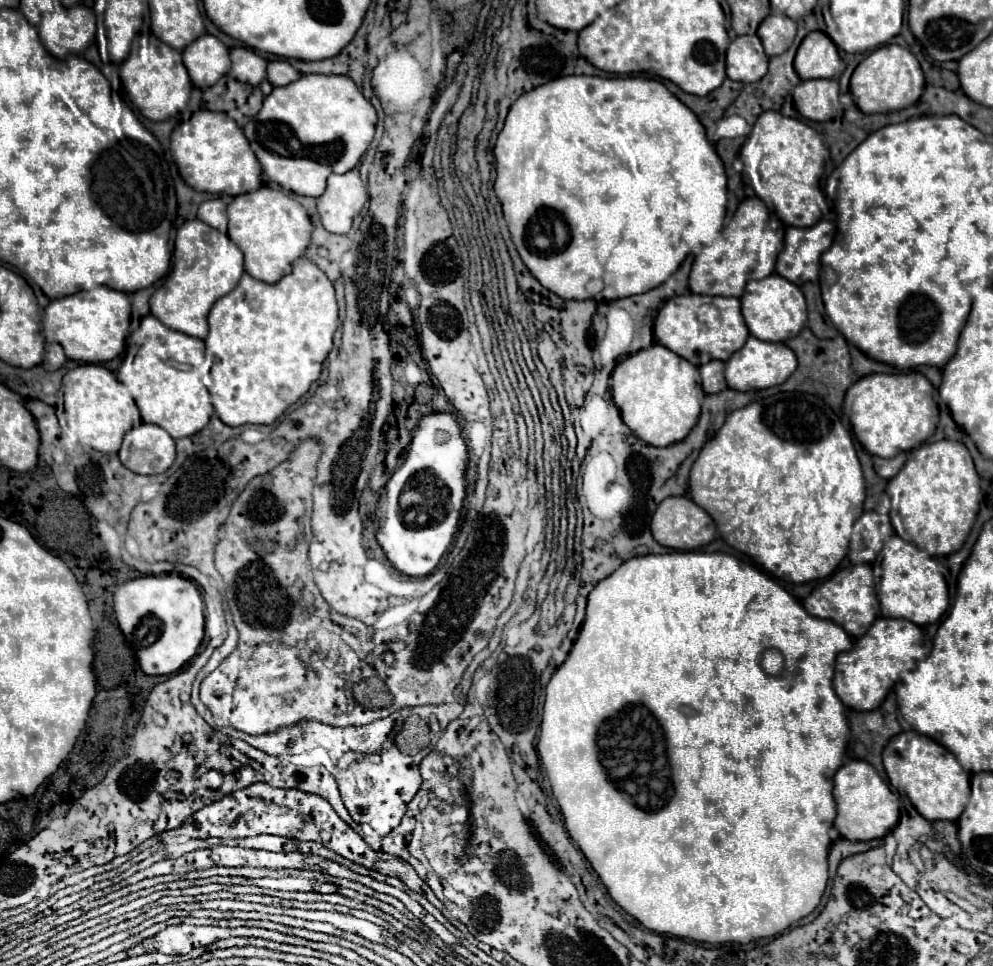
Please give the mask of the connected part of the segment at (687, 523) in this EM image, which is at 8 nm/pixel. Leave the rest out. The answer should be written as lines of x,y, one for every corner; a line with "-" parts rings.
672,496
672,498
662,500
652,516
650,528
658,544
674,548
674,550
698,550
710,544
716,536
716,524
712,516
704,508
694,504
690,496

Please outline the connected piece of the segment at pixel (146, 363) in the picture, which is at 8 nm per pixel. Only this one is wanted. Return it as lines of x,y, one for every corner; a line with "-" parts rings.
152,314
127,339
118,378
128,386
140,416
148,424
166,428
170,436
186,438
200,432
214,412
206,384
212,375
212,358
206,356
206,342
166,328

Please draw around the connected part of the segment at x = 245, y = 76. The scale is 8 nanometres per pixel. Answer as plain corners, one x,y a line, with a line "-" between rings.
232,48
230,60
232,60
230,76
234,76
238,82
258,86
262,80
266,80
266,60
258,56
254,50

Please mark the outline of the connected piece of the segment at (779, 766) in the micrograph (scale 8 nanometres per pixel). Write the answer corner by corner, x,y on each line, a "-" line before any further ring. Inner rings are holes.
672,552
672,554
662,554
662,556
654,556
654,558
664,558
664,560
646,560
646,558
650,558
650,556
636,556
636,558
630,558
630,560
626,560
626,562
624,562
624,564
620,564
620,566
618,566
618,568
616,568
616,570
614,570
614,572
612,572
612,574
610,574
610,576
608,576
608,578
604,578
604,580
600,580
600,582
598,582
598,584
596,584
596,588
594,588
594,590
592,590
592,592
590,592
590,596
588,596
588,606
586,606
586,618
584,618
584,624
582,624
582,628
580,628
580,632
578,632
578,638
576,638
576,640
574,640
574,646
572,646
572,650
570,650
570,654
568,654
568,658
566,658
566,660
564,660
564,664
562,664
562,666
560,666
560,668
558,668
558,670
556,670
556,672
554,672
554,676
552,676
552,678
550,678
550,682
548,682
548,686
546,686
546,702
544,702
544,712
542,712
542,724
540,724
540,738
538,738
538,746
536,746
536,748
538,748
538,756
540,756
540,762
542,762
542,766
544,766
544,768
546,768
546,774
548,774
548,780
550,780
550,786
552,786
552,794
554,794
554,798
556,798
556,800
558,800
558,804
560,804
560,810
562,810
562,814
564,814
564,824
566,824
566,830
568,830
568,834
570,834
570,836
572,836
572,840
574,840
574,842
576,842
576,844
578,844
578,848
580,848
580,850
582,850
582,852
584,852
584,856
586,856
586,858
588,858
588,862
590,862
590,864
592,864
592,868
594,868
594,872
596,872
596,874
598,874
598,876
600,876
600,880
602,880
602,884
604,884
604,886
606,886
606,890
608,890
608,894
610,894
610,898
612,898
612,900
614,900
614,902
616,902
616,904
618,904
618,906
620,906
620,908
624,908
624,910
626,910
626,912
628,912
628,914
630,914
630,916
634,916
634,918
636,918
636,920
638,920
638,922
640,922
640,924
642,924
642,926
646,926
646,928
648,928
648,930
654,930
654,932
660,932
660,934
670,934
670,936
678,936
678,938
684,938
684,940
694,940
694,942
708,942
708,944
724,944
724,942
736,942
736,944
748,944
748,942
754,942
754,940
760,940
760,938
772,938
772,936
776,936
776,934
780,934
780,932
784,932
784,930
788,930
788,928
790,928
790,926
792,926
792,924
794,924
794,922
798,922
798,920
802,920
802,918
804,918
804,916
808,916
808,914
810,914
810,912
812,912
812,910
814,910
814,908
816,908
816,906
818,906
818,904
820,904
820,898
822,898
822,894
824,894
824,890
826,890
826,882
828,882
828,846
830,846
830,842
832,842
832,840
830,840
830,828
832,828
832,824
834,824
834,816
836,816
836,800
834,800
834,796
832,796
832,788
834,788
834,782
832,782
832,778
834,778
834,772
836,772
836,770
838,770
838,768
840,768
840,766
842,766
842,756
844,756
844,750
846,750
846,740
848,740
848,722
846,722
846,716
844,716
844,712
846,712
846,708
844,708
844,704
842,704
842,702
840,702
840,700
838,700
838,696
836,696
836,692
834,692
834,686
832,686
832,676
834,676
834,662
836,662
836,656
838,656
838,654
840,654
840,652
846,652
846,650
850,650
850,648
852,648
852,638
850,638
850,636
848,636
848,634
846,634
846,632
844,632
844,630
842,630
842,626
838,626
838,624
834,624
834,622
832,622
832,620
822,620
822,618
814,618
814,616
810,616
810,614
808,614
808,612
806,612
806,610
804,610
804,606
802,606
802,604
800,604
800,602
798,602
798,600
796,600
796,598
794,598
794,596
792,596
792,594
788,594
788,592
786,592
786,590
784,590
784,588
782,588
782,586
780,586
780,584
776,584
776,582
774,582
774,580
770,580
770,578
768,578
768,576
766,576
766,574
762,574
762,572
760,572
760,570
758,570
758,568
754,568
754,566
752,566
752,564
746,564
746,562
742,562
742,560
738,560
738,558
736,558
736,556
730,556
730,554
724,554
724,552
712,552
712,554
708,554
708,552
-
768,648
776,648
776,650
780,650
780,652
782,652
782,654
784,654
784,660
786,660
786,668
784,668
784,674
782,674
782,676
770,676
770,674
766,674
766,672
764,672
764,670
762,670
762,668
760,668
760,658
762,658
762,652
764,652
764,650
768,650
-
612,720
614,720
614,744
616,744
616,742
620,742
620,750
622,750
622,752
624,752
624,764
612,764
612,778
624,778
624,790
626,790
626,792
628,792
628,790
630,790
630,792
632,792
632,798
634,798
634,800
666,800
666,802
668,802
668,800
670,800
670,798
672,798
672,800
670,800
670,802
668,802
668,806
664,806
664,808
662,808
662,810
660,810
660,812
644,812
644,810
640,810
640,808
638,808
638,806
636,806
636,804
634,804
634,802
632,802
632,800
630,800
630,798
628,798
628,796
626,796
626,794
622,794
622,792
620,792
620,790
616,790
616,788
614,788
614,786
612,786
612,784
610,784
610,780
608,780
608,778
606,778
606,770
604,770
604,766
602,766
602,764
604,764
604,756
608,756
608,754
600,754
600,752
602,752
602,746
604,746
604,744
602,744
602,742
600,742
600,734
602,734
602,726
606,726
606,724
608,724
608,722
612,722

